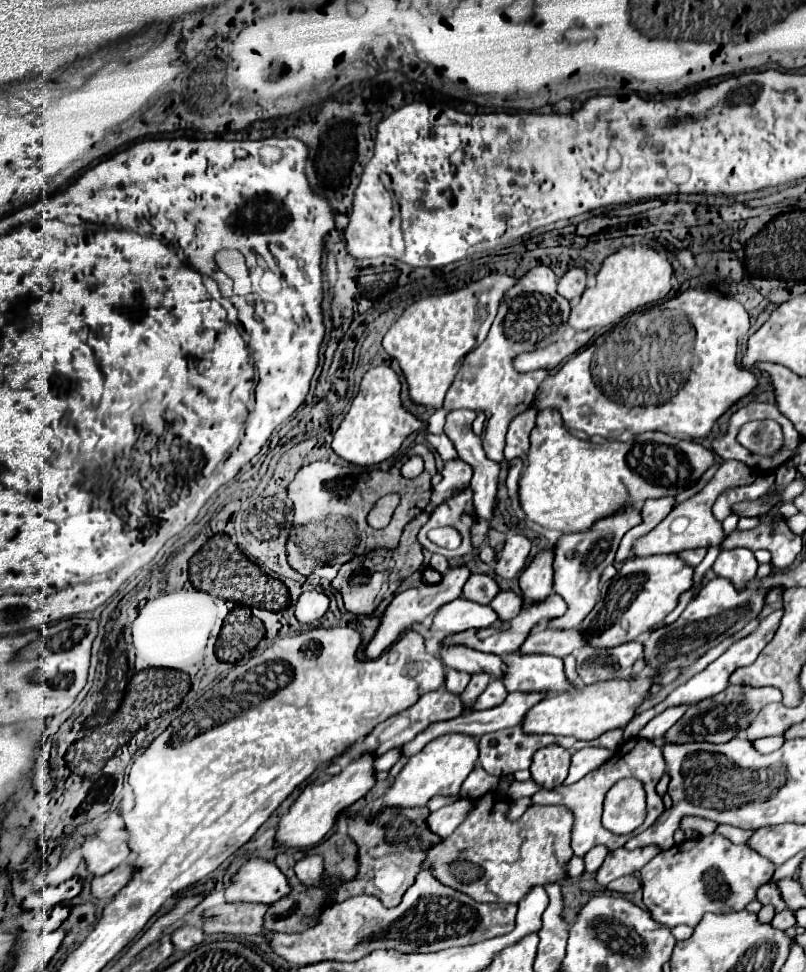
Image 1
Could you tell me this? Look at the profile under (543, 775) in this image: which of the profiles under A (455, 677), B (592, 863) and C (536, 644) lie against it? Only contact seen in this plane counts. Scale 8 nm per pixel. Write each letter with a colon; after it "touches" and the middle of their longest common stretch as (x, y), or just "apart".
A: apart
B: apart
C: apart

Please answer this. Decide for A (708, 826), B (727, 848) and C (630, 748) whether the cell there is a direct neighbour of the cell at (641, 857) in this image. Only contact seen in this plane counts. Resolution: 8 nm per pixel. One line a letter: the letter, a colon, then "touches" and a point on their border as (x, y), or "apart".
A: apart
B: touches (648, 861)
C: touches (616, 847)

